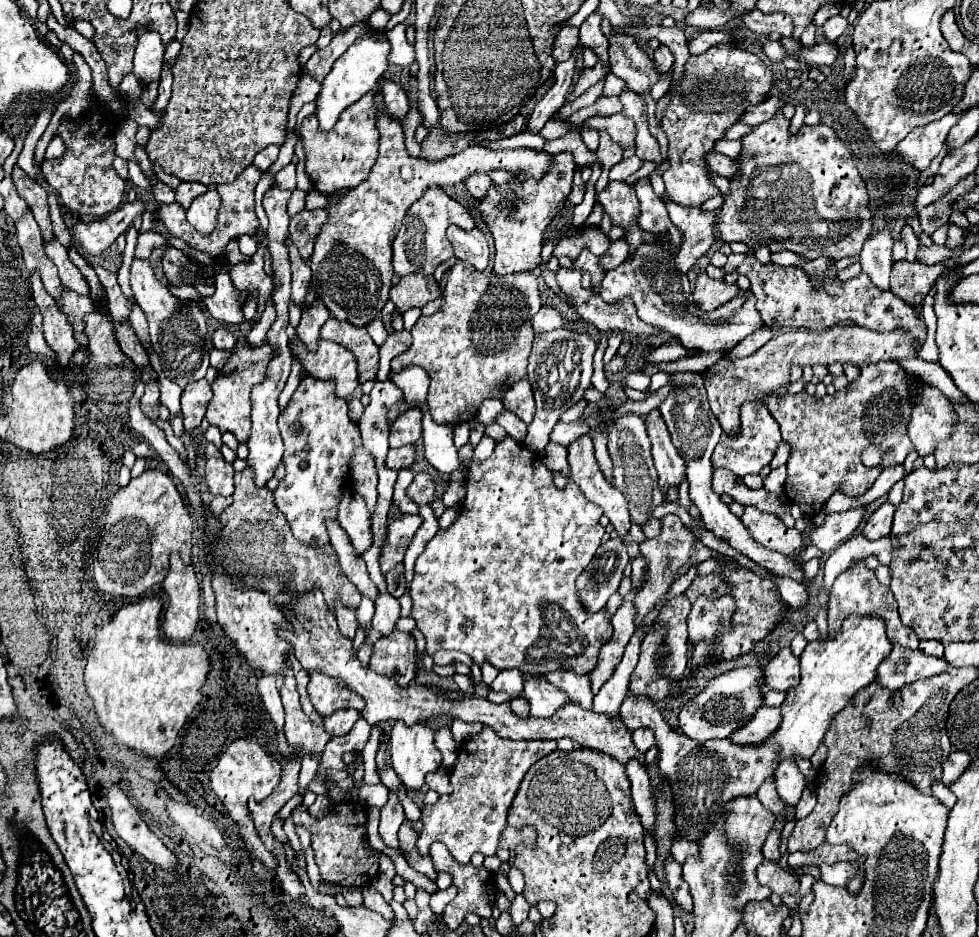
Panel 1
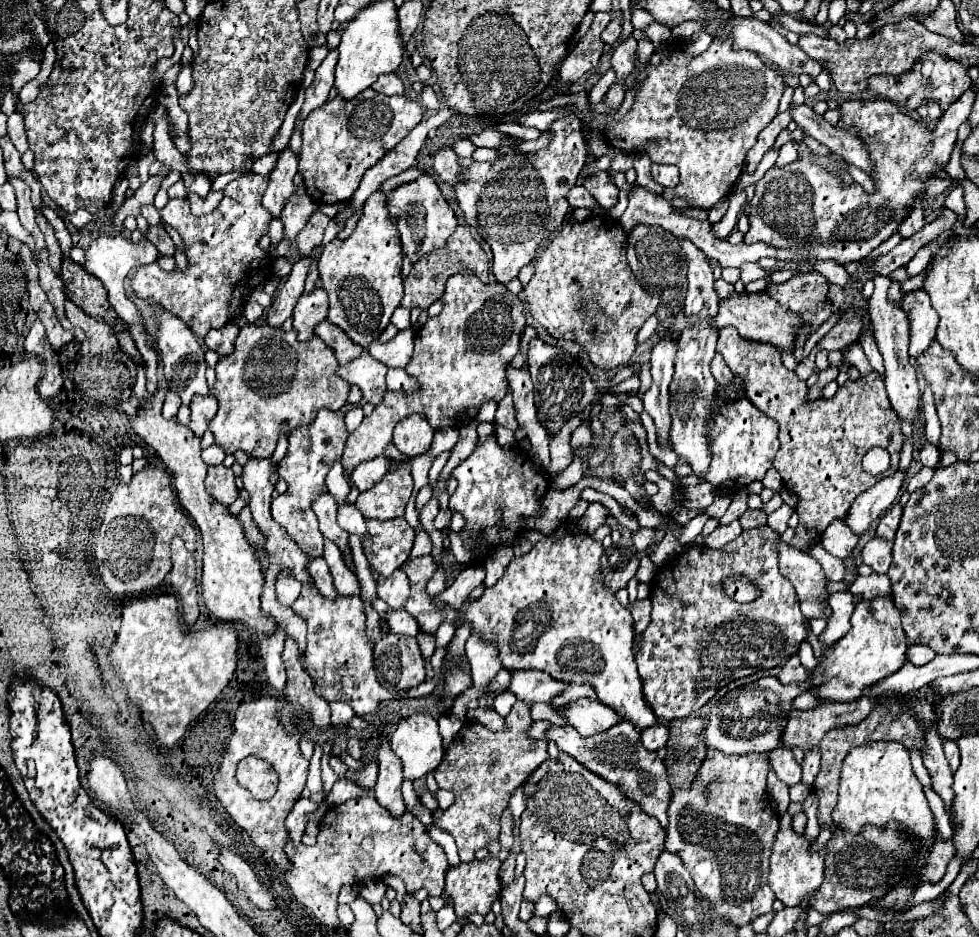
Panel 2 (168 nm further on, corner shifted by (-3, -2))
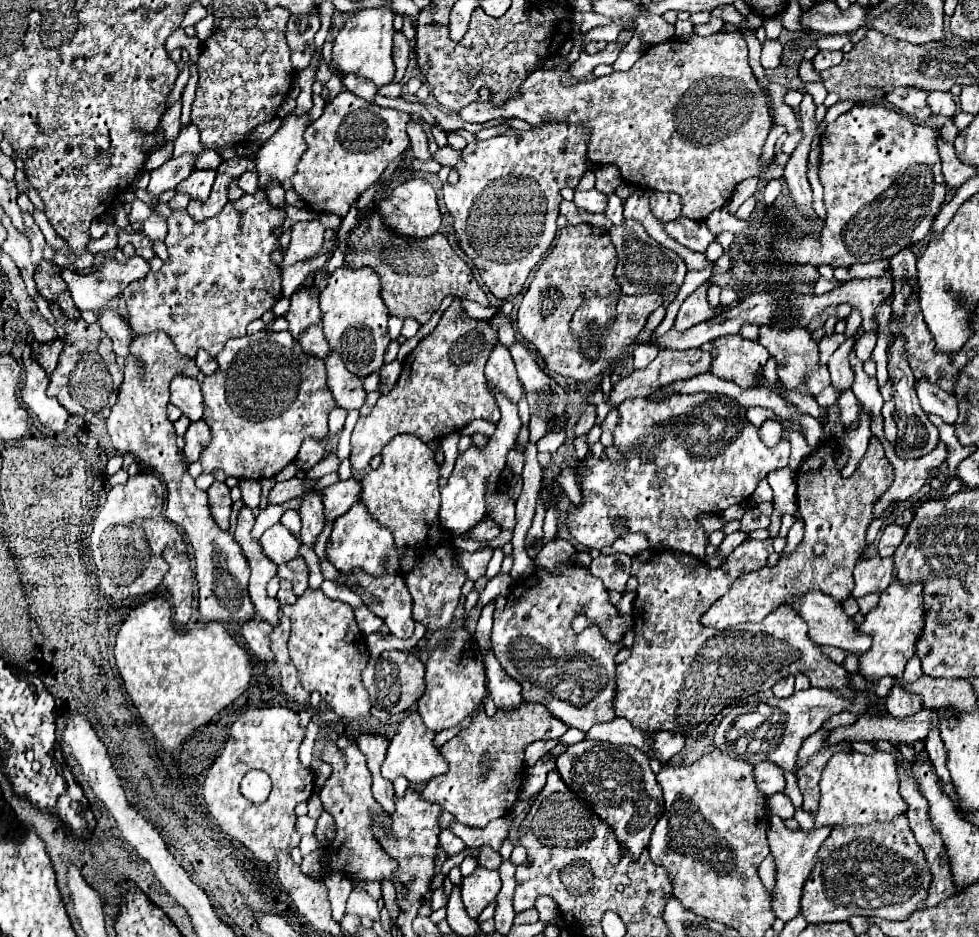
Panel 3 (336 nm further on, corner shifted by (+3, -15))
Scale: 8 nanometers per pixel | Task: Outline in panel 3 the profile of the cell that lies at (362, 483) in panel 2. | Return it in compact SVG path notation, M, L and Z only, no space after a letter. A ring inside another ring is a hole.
M344 480L336 482L332 486L326 486L322 490L322 502L324 502L324 516L326 520L336 520L344 512L350 510L350 506L360 498L360 482L356 480Z

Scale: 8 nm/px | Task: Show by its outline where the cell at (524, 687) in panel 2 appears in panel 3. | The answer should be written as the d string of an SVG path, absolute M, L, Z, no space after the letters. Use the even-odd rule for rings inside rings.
M492 652L484 656L484 666L486 666L486 688L490 696L494 698L498 708L512 708L514 704L522 704L522 694L518 688L518 682L506 676L502 672L502 666L494 658Z

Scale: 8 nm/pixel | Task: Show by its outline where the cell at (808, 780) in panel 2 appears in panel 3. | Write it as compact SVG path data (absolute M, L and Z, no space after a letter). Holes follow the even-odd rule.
M820 728L814 736L810 736L804 744L802 744L802 748L800 748L800 760L798 760L798 768L814 754L814 752L818 752L818 748L822 748L822 742L824 742L824 738L830 734L830 730L828 728Z

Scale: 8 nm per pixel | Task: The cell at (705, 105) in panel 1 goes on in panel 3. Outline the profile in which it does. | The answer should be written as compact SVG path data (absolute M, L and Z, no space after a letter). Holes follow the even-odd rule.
M740 30L716 32L710 36L690 36L688 40L668 40L650 46L628 72L612 72L596 80L563 86L558 78L567 62L552 70L532 72L520 86L520 96L496 106L492 92L482 90L478 100L462 108L458 116L466 122L484 124L498 118L520 118L530 124L544 124L548 120L566 120L582 124L592 130L588 144L588 158L592 164L614 164L622 178L630 184L676 192L682 198L682 216L708 216L716 208L724 208L736 184L746 178L764 176L766 168L760 160L762 146L772 128L772 118L766 108L766 98L754 80L748 64L748 48Z

